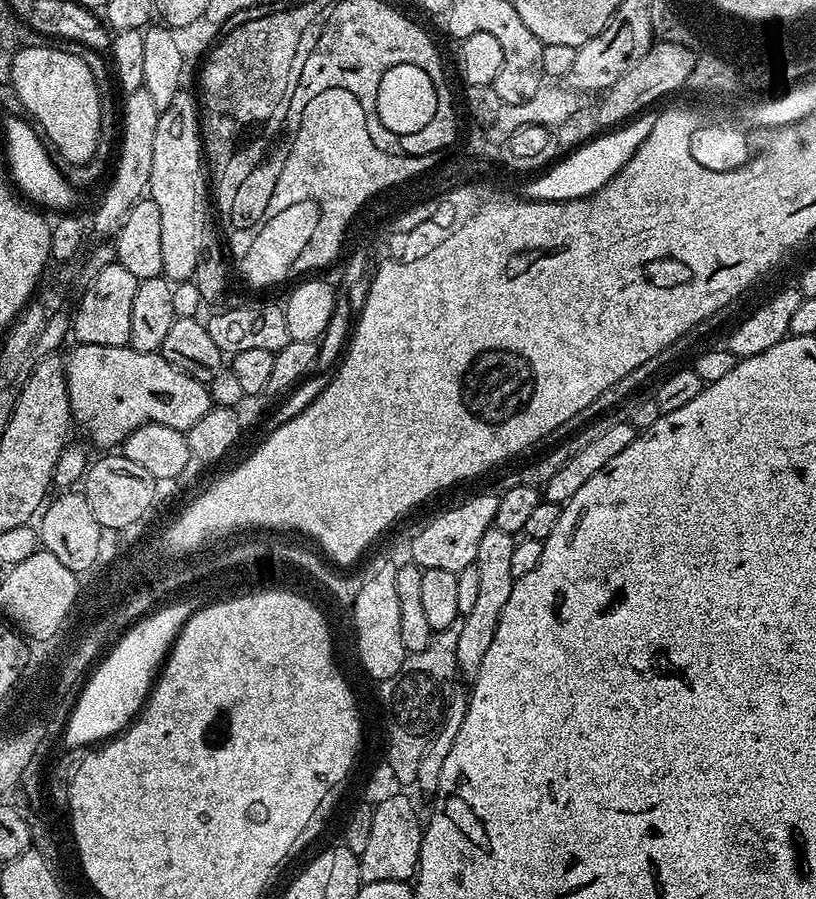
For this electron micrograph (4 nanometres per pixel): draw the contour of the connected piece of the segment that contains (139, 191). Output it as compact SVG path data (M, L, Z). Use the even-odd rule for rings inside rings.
M144 87L127 93L122 100L122 135L118 140L118 155L114 160L112 181L96 208L96 217L90 224L101 232L101 237L108 238L120 227L126 214L136 205L148 191L150 182L150 166L154 159L154 129L158 126L160 108L154 106L154 98ZM120 156L120 157L119 157ZM116 168L116 173L115 172Z

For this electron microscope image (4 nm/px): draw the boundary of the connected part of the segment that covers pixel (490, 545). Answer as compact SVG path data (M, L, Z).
M495 526L488 528L478 542L476 569L478 570L478 599L470 614L462 617L458 624L458 654L456 666L461 677L474 678L482 666L482 658L486 658L486 650L490 642L494 642L494 630L498 626L498 618L502 614L502 606L506 606L510 598L510 590L514 583L512 563L516 560L516 544L513 533L503 532Z

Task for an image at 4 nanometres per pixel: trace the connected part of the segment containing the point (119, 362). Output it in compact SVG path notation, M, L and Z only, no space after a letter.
M77 343L64 360L71 419L88 431L100 450L123 445L124 439L143 424L170 426L188 433L214 405L207 383L182 374L159 352L139 352L131 346L90 346Z

